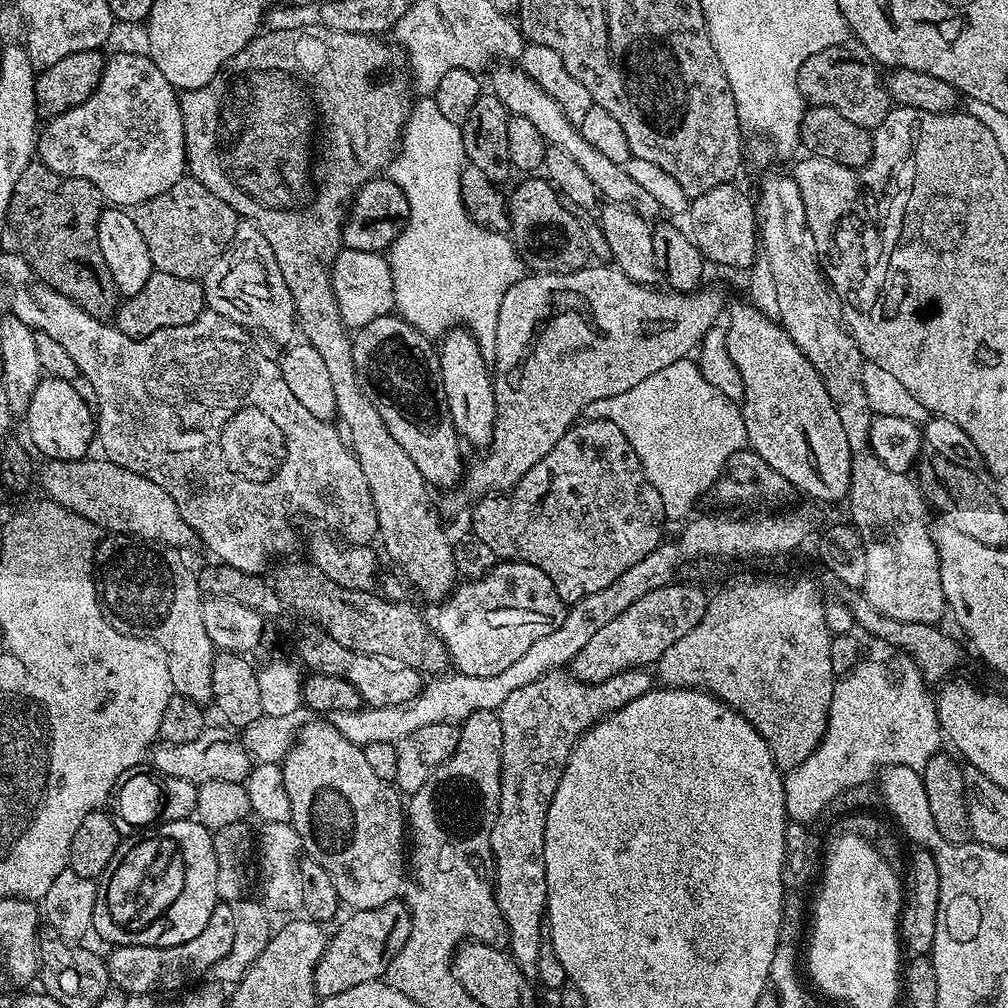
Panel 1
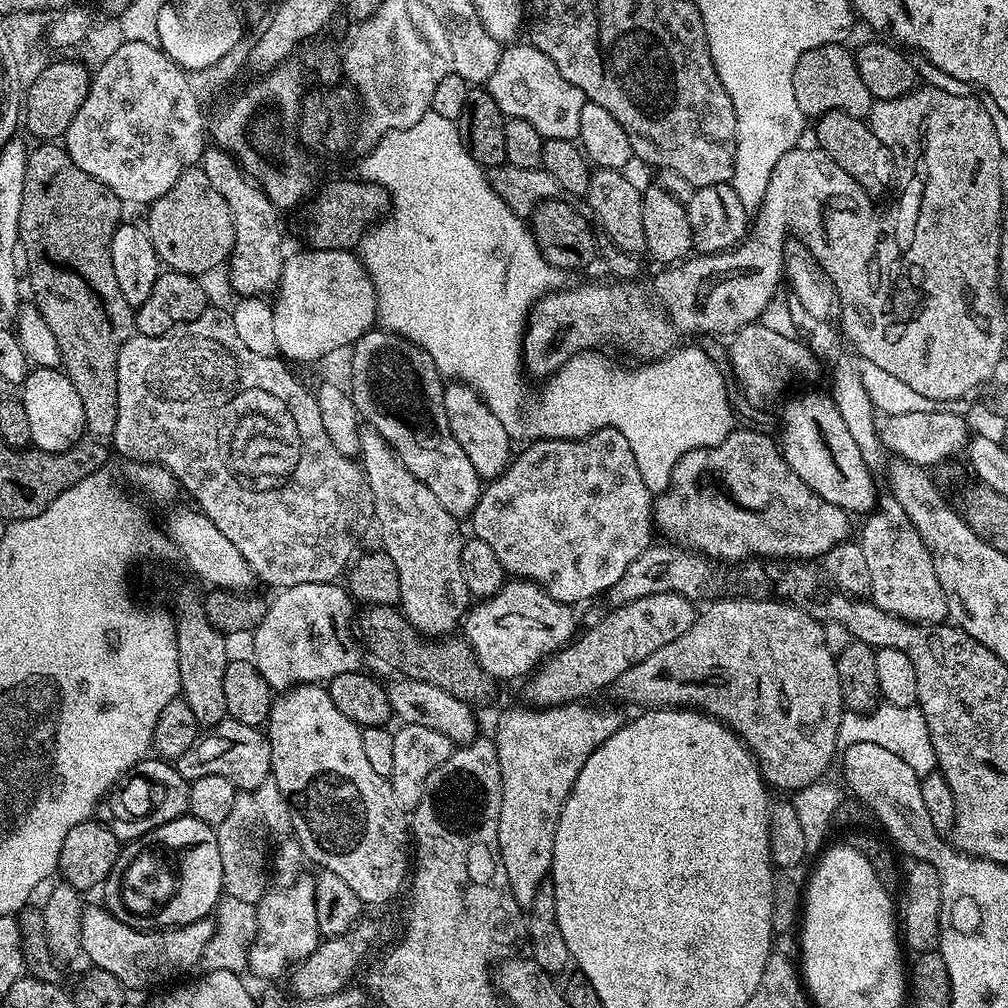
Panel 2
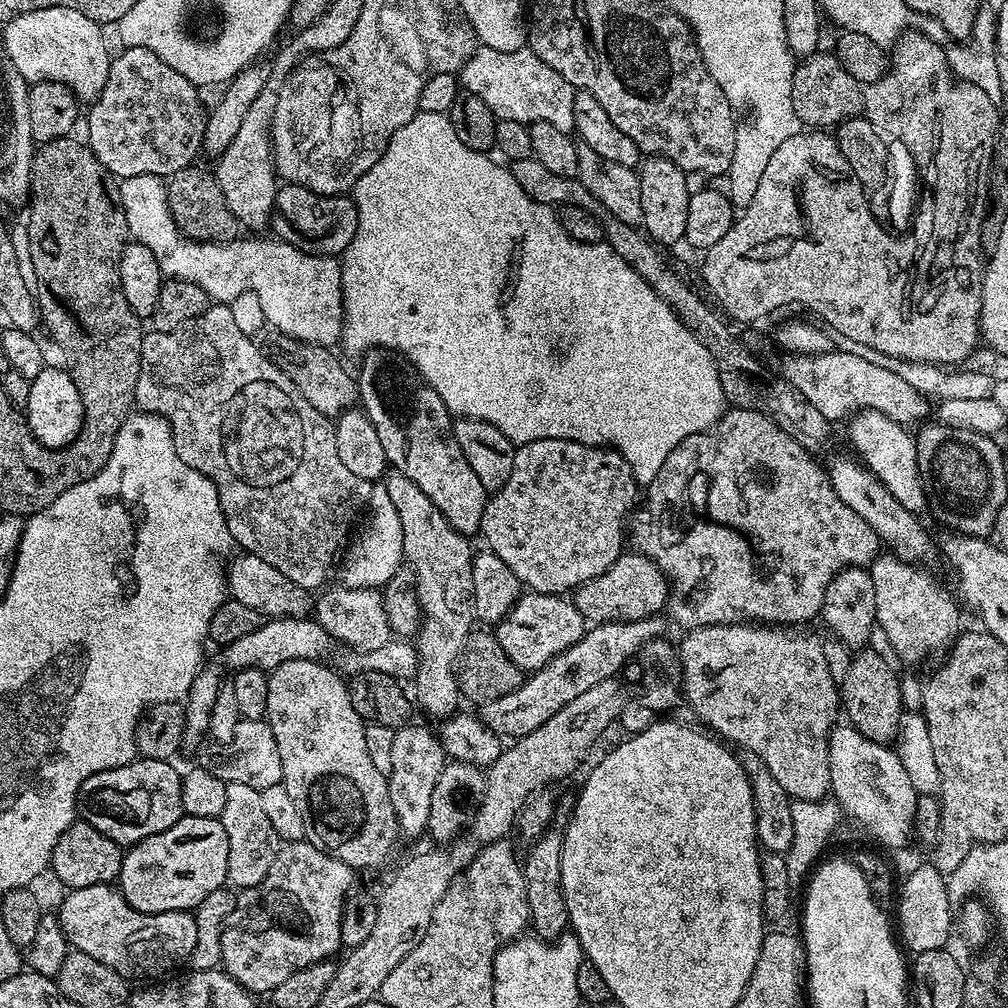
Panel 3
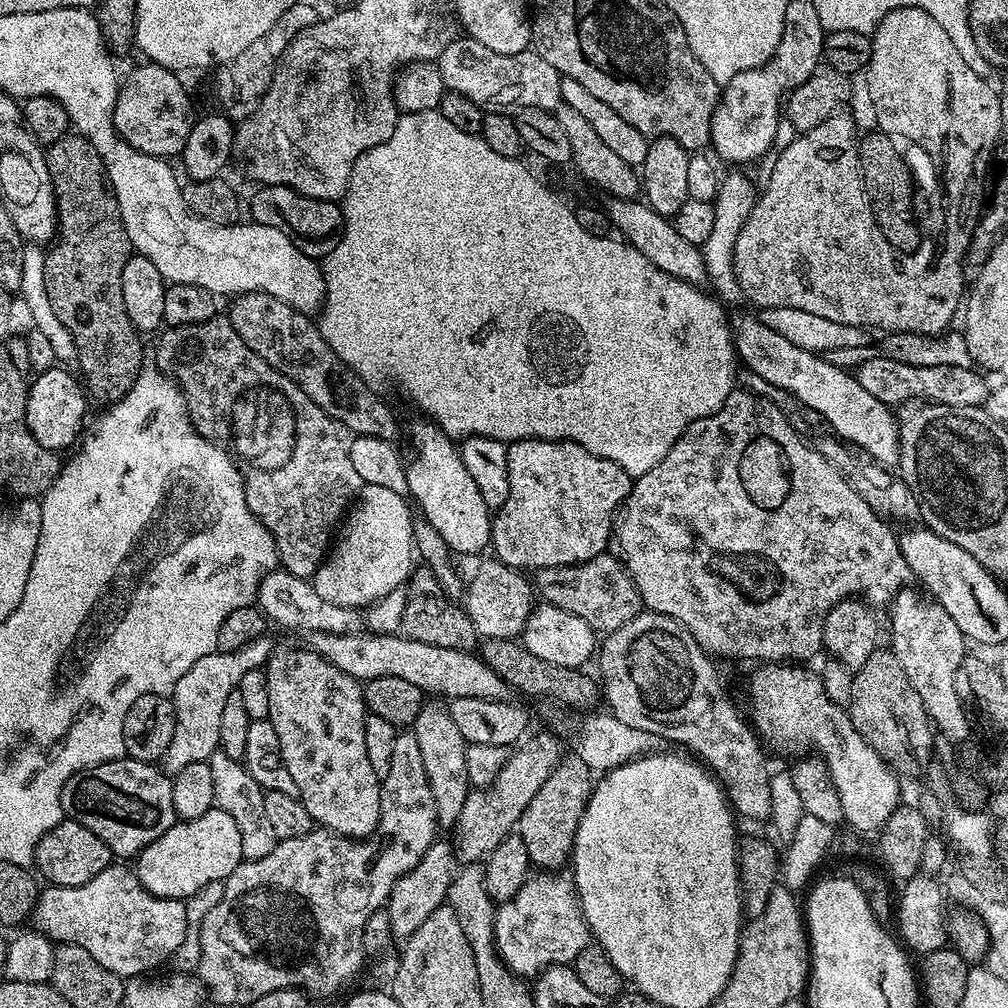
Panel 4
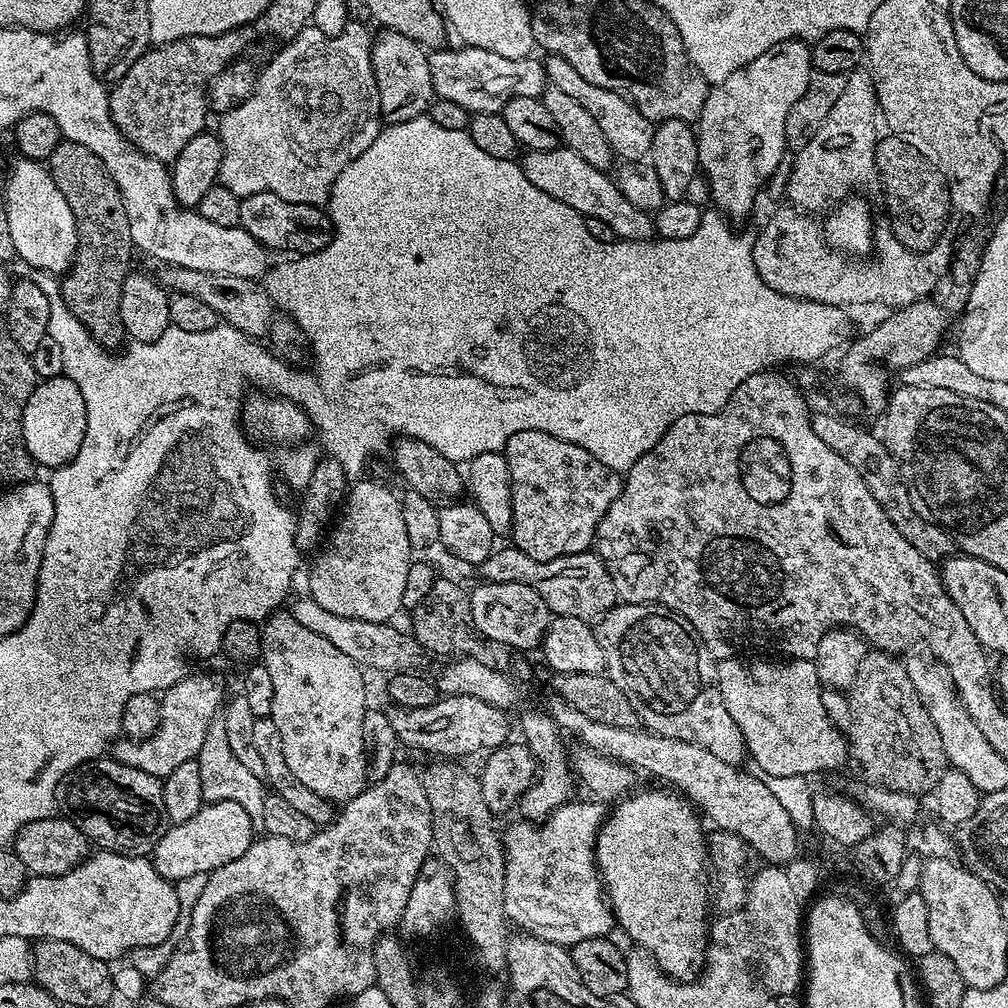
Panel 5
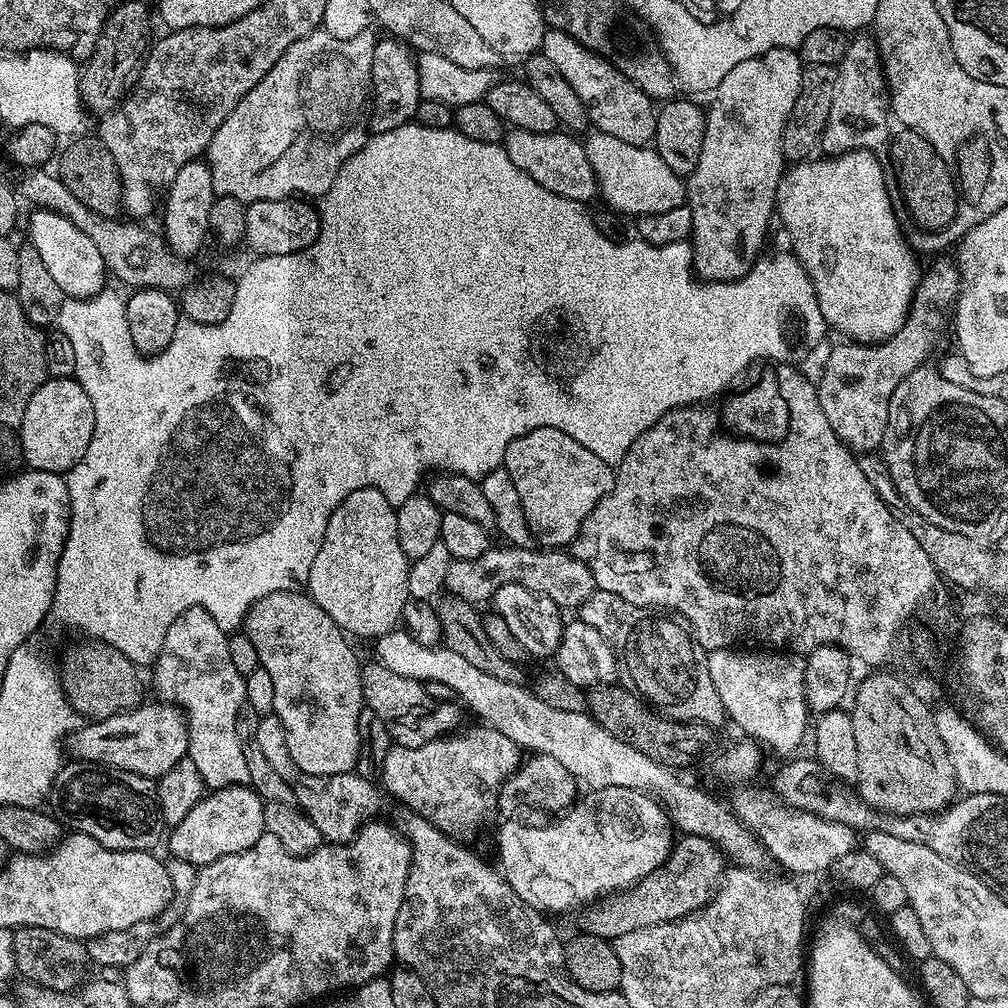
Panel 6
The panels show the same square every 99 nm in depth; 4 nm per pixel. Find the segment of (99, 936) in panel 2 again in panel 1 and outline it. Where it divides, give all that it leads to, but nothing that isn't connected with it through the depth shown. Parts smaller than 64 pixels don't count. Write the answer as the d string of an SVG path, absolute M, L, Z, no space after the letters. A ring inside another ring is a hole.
M228 902L217 903L210 922L198 938L178 946L116 946L106 956L109 981L125 994L176 994L211 973L215 964L234 946L234 910Z

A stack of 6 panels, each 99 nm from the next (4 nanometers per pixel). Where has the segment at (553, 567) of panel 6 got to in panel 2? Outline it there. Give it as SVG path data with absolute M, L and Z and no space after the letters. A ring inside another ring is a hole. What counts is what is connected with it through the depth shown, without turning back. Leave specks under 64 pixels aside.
M656 542L645 550L641 556L630 562L626 574L614 582L614 586L606 593L609 605L619 606L629 604L638 598L646 598L650 594L666 594L681 592L687 600L693 602L711 602L721 595L720 592L728 584L728 576L719 563L713 562L707 556L701 556L695 550L677 546L672 542Z

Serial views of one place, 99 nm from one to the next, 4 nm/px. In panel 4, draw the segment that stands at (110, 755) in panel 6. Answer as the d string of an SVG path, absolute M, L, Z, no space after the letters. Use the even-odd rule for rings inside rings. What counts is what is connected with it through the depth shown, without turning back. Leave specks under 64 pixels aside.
M258 636L232 653L214 651L206 654L206 658L198 658L198 662L194 662L194 666L190 666L190 670L186 670L182 678L178 678L170 693L176 710L176 725L170 746L167 746L162 759L165 772L175 774L193 762L209 760L216 753L220 747L219 731L226 700L249 670L264 668L267 665L274 651L274 643L272 644L270 636Z

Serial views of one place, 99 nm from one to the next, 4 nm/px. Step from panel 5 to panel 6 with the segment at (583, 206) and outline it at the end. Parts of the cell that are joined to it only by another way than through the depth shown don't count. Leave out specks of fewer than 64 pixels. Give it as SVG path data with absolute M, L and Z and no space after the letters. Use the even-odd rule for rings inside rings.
M515 128L505 135L502 146L510 160L546 190L581 202L597 199L599 189L595 171L590 166L583 143L575 135L562 130L536 132Z

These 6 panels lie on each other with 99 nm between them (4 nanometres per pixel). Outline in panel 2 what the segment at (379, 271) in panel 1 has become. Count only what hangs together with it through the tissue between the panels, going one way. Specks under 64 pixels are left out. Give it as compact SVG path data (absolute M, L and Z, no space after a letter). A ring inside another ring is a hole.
M307 250L297 256L289 255L280 275L276 305L272 308L272 332L276 335L275 351L285 361L320 360L339 348L351 349L357 340L373 331L377 323L376 291L370 274L364 269L364 261L352 250Z

